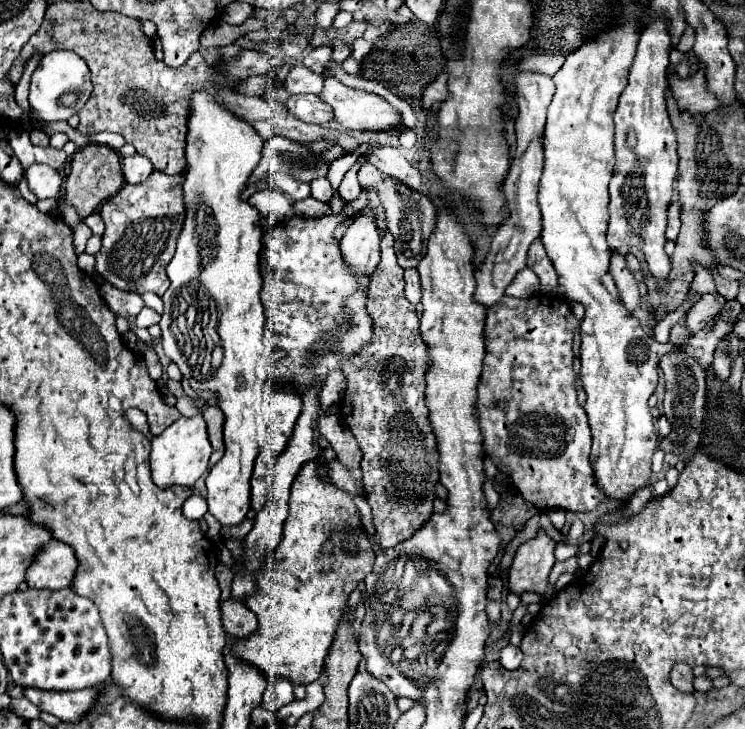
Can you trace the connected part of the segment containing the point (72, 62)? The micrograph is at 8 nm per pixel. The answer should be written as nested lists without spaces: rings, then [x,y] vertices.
[[[53,50],[43,56],[41,64],[31,76],[31,86],[29,86],[31,114],[43,122],[69,120],[85,106],[87,98],[91,96],[91,90],[93,90],[91,70],[87,62],[71,50]]]

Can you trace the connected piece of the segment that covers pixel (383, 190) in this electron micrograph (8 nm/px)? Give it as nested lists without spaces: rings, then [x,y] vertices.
[[[365,162],[359,168],[359,184],[365,190],[375,190],[379,200],[385,204],[385,214],[387,214],[387,230],[393,234],[395,238],[395,254],[397,254],[397,262],[403,268],[417,268],[419,262],[423,260],[423,254],[427,252],[427,242],[431,236],[431,230],[435,228],[435,216],[437,210],[431,202],[429,196],[405,186],[403,182],[383,174],[379,168],[375,168],[373,164]]]

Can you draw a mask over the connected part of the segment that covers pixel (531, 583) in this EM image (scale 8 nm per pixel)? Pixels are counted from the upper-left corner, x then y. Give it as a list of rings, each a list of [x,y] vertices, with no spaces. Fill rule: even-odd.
[[[541,530],[533,540],[521,544],[509,568],[509,592],[521,596],[525,592],[553,592],[547,578],[555,564],[555,542]]]

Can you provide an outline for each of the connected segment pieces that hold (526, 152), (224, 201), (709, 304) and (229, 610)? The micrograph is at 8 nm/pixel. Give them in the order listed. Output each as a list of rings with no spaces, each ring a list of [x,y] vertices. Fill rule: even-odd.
[[[519,72],[515,76],[515,100],[519,104],[519,116],[515,122],[517,154],[511,162],[509,174],[503,184],[503,194],[507,200],[509,216],[497,228],[489,254],[487,254],[483,266],[475,272],[475,280],[477,280],[475,302],[483,304],[485,308],[495,306],[495,302],[499,302],[499,298],[503,298],[505,288],[511,284],[515,274],[525,268],[529,244],[535,238],[539,238],[539,234],[541,234],[541,210],[539,210],[537,194],[539,194],[539,178],[543,172],[543,146],[541,146],[539,138],[545,128],[545,112],[553,98],[553,92],[555,92],[553,80],[547,74]]]
[[[237,42],[227,46],[219,46],[217,64],[213,64],[211,86],[197,90],[191,96],[189,104],[189,122],[187,122],[187,172],[183,182],[183,202],[185,202],[185,222],[181,236],[177,240],[177,252],[167,266],[167,276],[171,280],[169,290],[163,294],[163,316],[161,316],[161,332],[163,332],[163,350],[165,354],[179,366],[183,376],[191,382],[193,390],[211,390],[219,396],[219,408],[225,414],[223,440],[225,454],[211,468],[207,476],[207,504],[209,512],[219,520],[223,528],[231,528],[241,524],[247,518],[251,504],[251,474],[253,462],[257,456],[257,414],[253,400],[257,400],[257,362],[263,354],[263,328],[267,322],[265,306],[261,300],[263,278],[259,274],[259,252],[263,246],[263,228],[261,228],[261,212],[241,198],[245,192],[251,174],[261,162],[263,154],[263,138],[261,134],[245,120],[231,112],[223,102],[219,102],[221,90],[237,92],[243,80],[229,80],[225,66],[239,56],[243,48]],[[219,344],[223,348],[223,360],[219,366],[213,366],[209,352]]]
[[[717,292],[713,294],[703,294],[699,298],[699,302],[689,310],[687,318],[685,318],[685,328],[691,332],[691,334],[697,334],[699,330],[705,328],[707,322],[711,322],[723,308],[725,304],[725,298]]]
[[[235,600],[223,602],[221,612],[223,612],[223,626],[229,636],[249,638],[255,634],[255,630],[259,630],[257,616],[251,610],[247,610],[247,606],[241,606]]]

